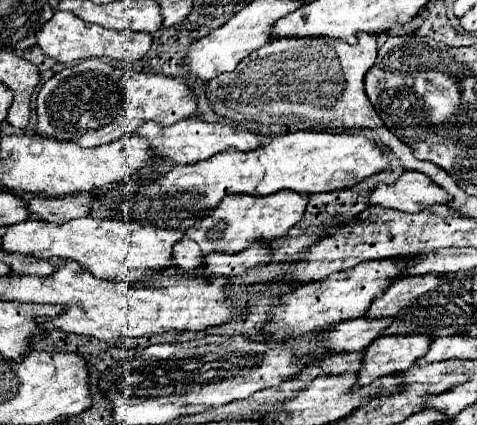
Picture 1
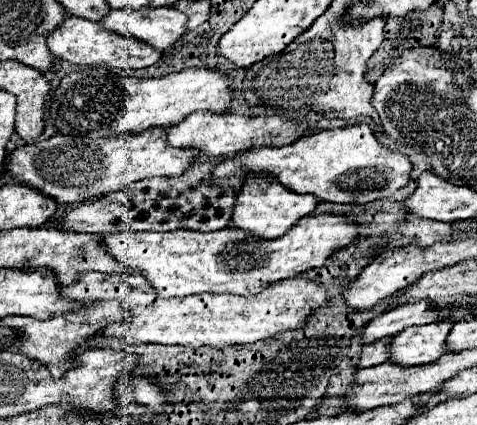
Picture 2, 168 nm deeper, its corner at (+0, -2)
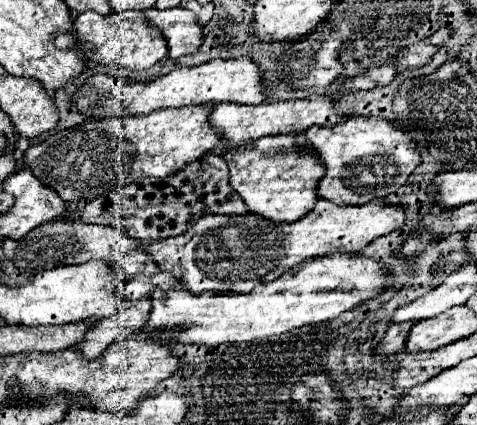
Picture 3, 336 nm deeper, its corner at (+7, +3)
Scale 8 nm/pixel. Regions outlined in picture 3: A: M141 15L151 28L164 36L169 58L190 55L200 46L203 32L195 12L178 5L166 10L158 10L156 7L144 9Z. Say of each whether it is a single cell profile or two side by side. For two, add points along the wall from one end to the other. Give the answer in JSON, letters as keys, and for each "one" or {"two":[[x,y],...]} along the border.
{"A":"one"}

